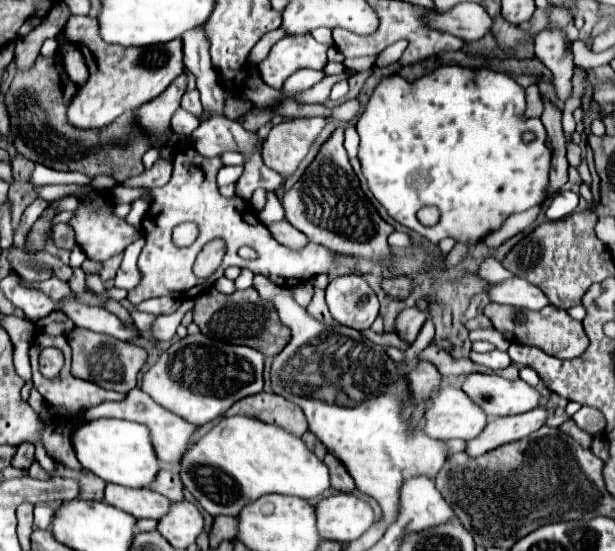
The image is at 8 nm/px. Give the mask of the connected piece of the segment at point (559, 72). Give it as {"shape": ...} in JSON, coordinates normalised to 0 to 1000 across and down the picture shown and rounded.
{"shape":[[[888,53],[872,64],[872,103],[898,129],[898,154],[911,183],[924,183],[930,172],[930,93],[927,74],[911,53]]]}

